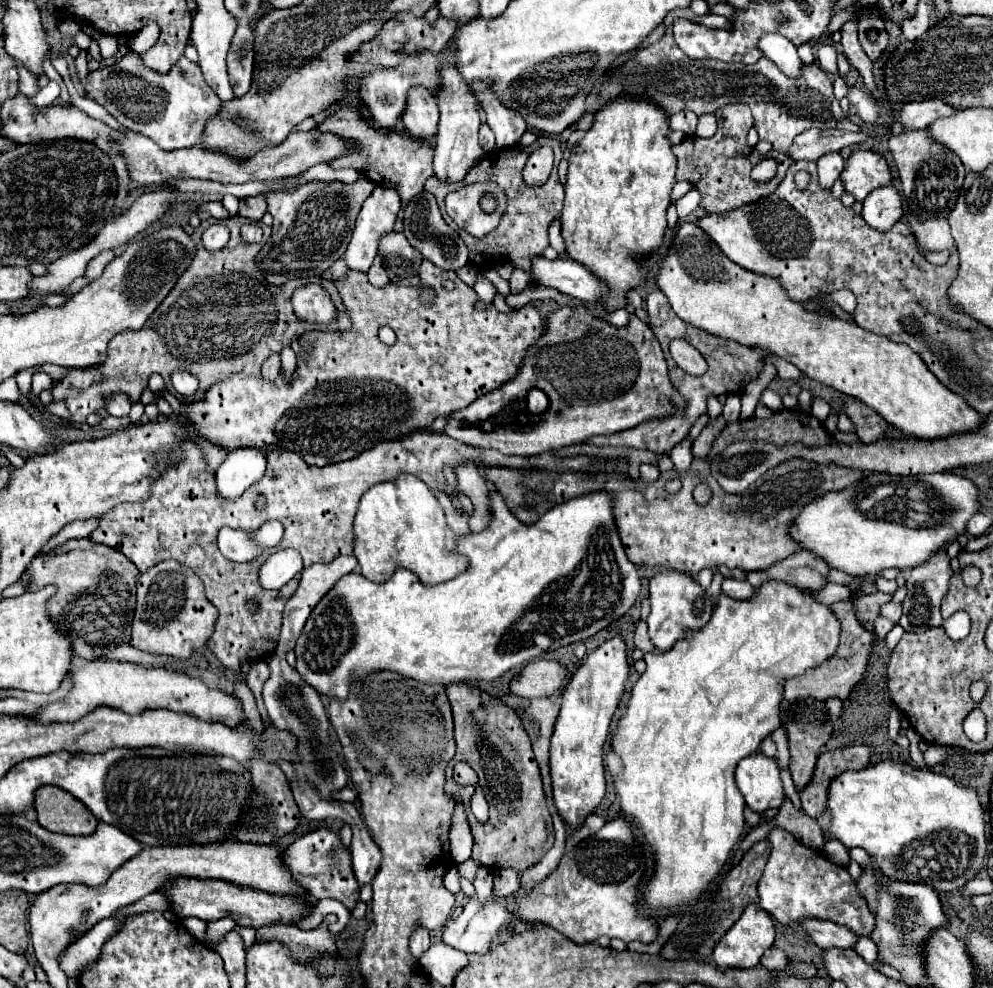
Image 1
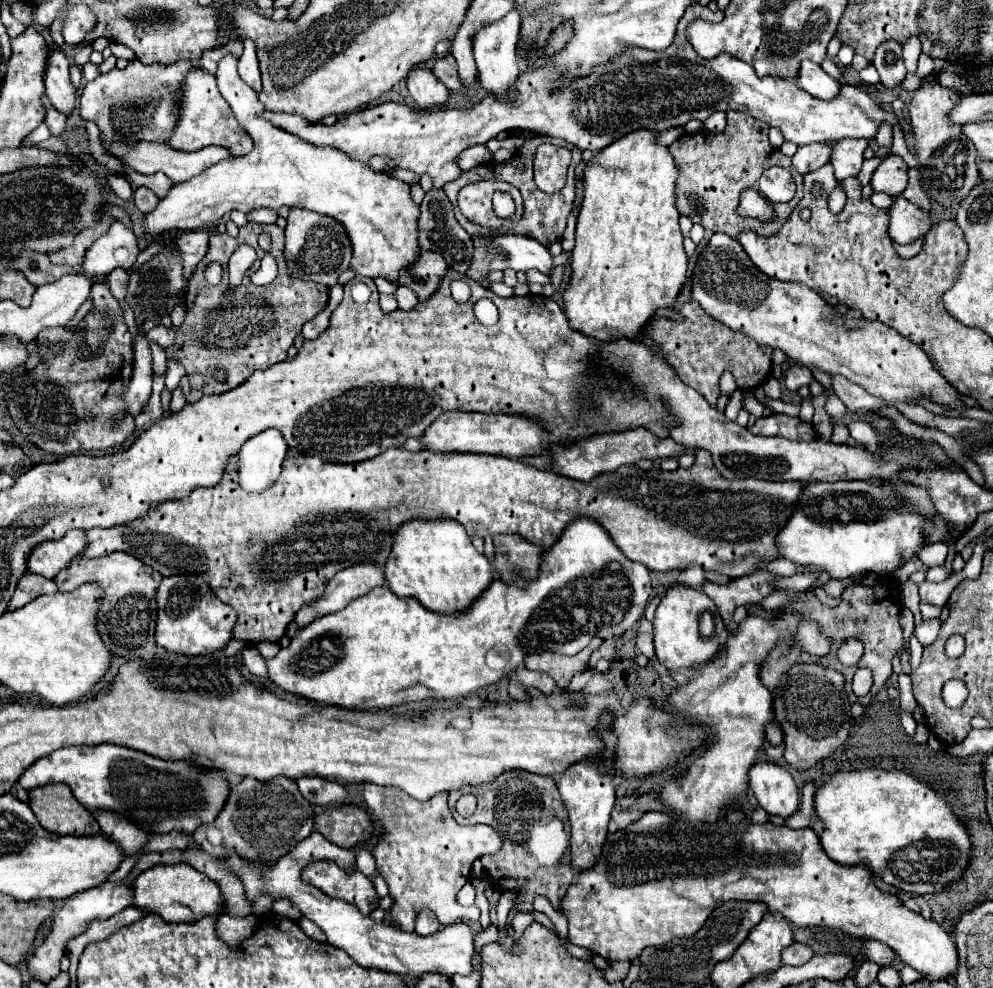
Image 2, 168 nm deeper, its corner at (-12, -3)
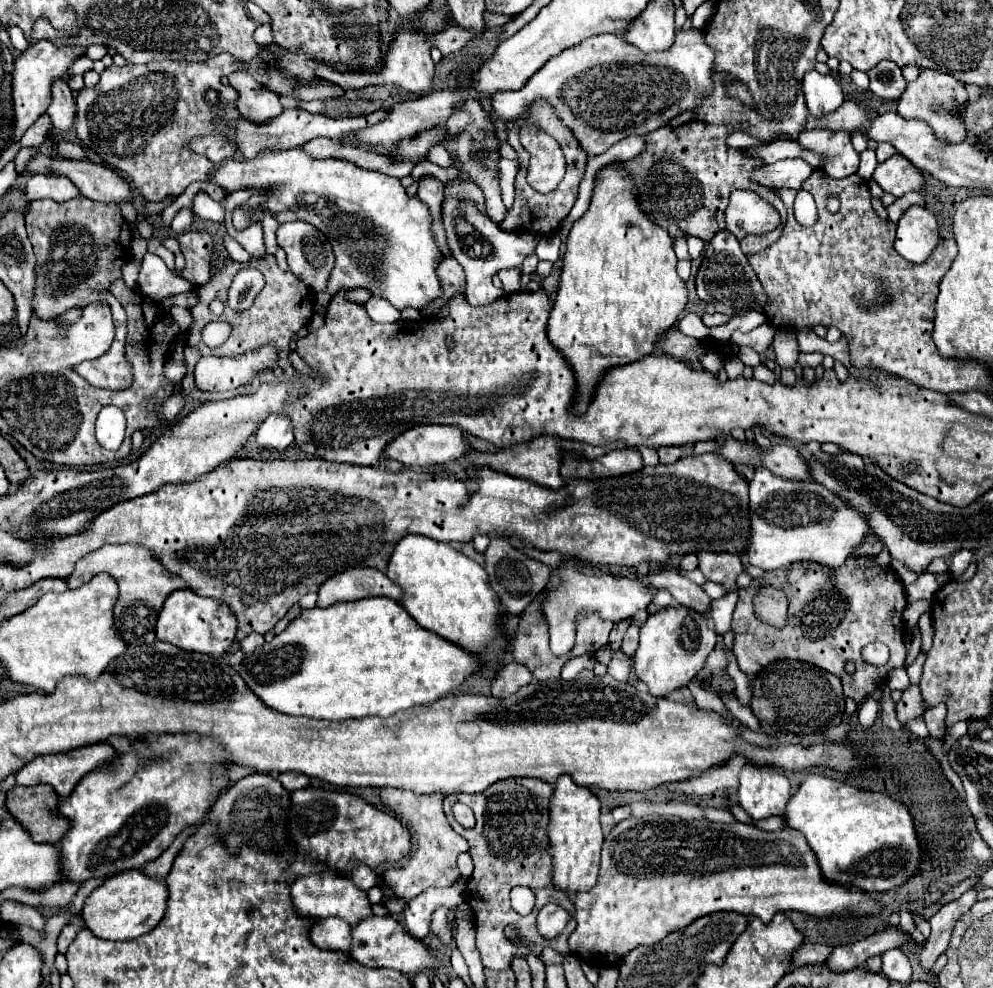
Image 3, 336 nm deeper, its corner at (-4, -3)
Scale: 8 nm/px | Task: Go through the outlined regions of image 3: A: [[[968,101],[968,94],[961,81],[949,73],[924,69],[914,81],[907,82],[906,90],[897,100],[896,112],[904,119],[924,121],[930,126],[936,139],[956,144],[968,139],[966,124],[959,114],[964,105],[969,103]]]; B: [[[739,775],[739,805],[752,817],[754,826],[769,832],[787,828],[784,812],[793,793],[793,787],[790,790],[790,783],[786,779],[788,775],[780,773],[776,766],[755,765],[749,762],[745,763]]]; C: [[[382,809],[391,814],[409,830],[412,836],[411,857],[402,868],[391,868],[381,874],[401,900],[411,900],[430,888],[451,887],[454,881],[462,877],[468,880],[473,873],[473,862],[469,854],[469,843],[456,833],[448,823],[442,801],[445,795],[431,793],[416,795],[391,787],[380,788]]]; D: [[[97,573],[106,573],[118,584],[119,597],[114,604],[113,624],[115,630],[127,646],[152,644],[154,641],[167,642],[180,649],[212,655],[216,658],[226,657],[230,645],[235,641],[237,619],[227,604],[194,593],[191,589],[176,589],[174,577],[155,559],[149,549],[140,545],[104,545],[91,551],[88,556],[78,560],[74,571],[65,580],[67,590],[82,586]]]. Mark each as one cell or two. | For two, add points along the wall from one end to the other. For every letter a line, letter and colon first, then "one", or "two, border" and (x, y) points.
A: one
B: two, border (783, 816), (772, 815), (753, 820)
C: two, border (468, 852), (463, 852), (456, 859), (456, 865), (461, 876)
D: two, border (176, 589), (163, 601), (159, 610), (154, 627), (154, 634), (157, 639)

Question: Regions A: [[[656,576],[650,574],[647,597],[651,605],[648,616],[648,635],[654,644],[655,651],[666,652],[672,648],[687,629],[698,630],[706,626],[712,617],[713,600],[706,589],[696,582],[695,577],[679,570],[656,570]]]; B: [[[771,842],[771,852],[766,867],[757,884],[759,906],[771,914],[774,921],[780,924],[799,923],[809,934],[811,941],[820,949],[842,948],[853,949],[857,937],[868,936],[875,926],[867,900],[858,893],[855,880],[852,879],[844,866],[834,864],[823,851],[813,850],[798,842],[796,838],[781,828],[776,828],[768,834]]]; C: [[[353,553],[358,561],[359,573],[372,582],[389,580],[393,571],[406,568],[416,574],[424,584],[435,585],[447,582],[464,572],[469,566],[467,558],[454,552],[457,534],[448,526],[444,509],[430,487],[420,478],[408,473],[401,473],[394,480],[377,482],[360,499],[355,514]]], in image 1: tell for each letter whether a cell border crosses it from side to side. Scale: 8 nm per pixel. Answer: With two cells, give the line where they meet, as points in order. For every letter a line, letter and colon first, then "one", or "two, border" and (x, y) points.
A: one
B: two, border (798, 922), (804, 915), (829, 919), (847, 927), (856, 937)
C: one

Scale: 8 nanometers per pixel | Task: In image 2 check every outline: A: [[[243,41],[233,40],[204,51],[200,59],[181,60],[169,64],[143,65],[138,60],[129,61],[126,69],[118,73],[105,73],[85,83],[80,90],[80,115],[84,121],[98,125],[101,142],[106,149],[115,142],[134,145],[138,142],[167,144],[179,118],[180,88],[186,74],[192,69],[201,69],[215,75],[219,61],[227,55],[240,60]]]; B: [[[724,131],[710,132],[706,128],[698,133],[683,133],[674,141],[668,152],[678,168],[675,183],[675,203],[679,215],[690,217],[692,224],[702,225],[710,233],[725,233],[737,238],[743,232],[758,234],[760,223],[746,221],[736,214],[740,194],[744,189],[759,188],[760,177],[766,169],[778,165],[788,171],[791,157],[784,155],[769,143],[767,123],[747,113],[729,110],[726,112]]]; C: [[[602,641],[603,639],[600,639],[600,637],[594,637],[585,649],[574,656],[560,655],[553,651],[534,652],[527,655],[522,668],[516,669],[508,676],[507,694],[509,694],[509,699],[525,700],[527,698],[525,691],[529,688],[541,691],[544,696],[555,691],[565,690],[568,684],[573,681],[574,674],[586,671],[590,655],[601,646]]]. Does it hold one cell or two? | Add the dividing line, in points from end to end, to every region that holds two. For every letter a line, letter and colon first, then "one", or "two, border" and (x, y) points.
A: one
B: one
C: two, border (523, 666), (545, 672), (555, 682), (558, 690)

